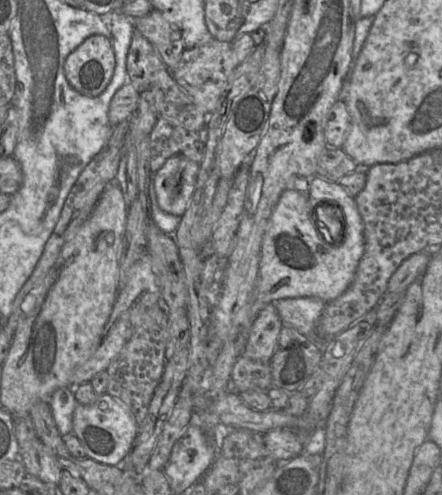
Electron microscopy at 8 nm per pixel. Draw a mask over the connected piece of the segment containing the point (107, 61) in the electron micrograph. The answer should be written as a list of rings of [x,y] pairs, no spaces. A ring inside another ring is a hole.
[[[91,35],[68,55],[64,72],[76,91],[97,97],[110,84],[115,65],[112,40],[104,35]]]

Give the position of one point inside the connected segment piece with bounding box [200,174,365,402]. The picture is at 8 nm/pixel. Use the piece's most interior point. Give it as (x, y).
(299, 257)

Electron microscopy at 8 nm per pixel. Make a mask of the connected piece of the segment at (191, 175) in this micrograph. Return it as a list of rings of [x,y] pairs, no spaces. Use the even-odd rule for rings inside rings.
[[[182,155],[168,158],[153,174],[153,187],[159,207],[182,217],[195,191],[200,164]]]

